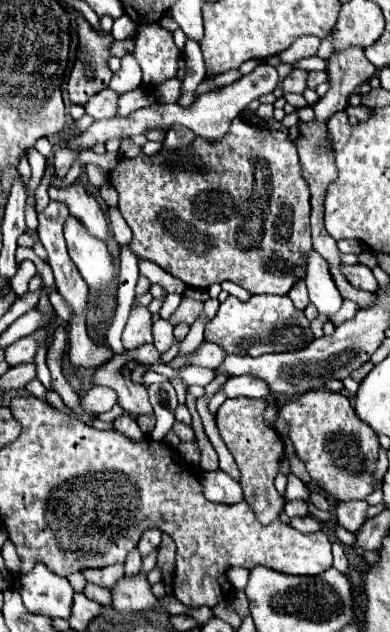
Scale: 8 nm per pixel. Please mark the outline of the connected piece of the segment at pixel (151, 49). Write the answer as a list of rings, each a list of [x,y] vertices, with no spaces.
[[[157,23],[141,25],[133,53],[143,69],[143,83],[157,85],[175,77],[181,51],[173,43],[173,35]]]

